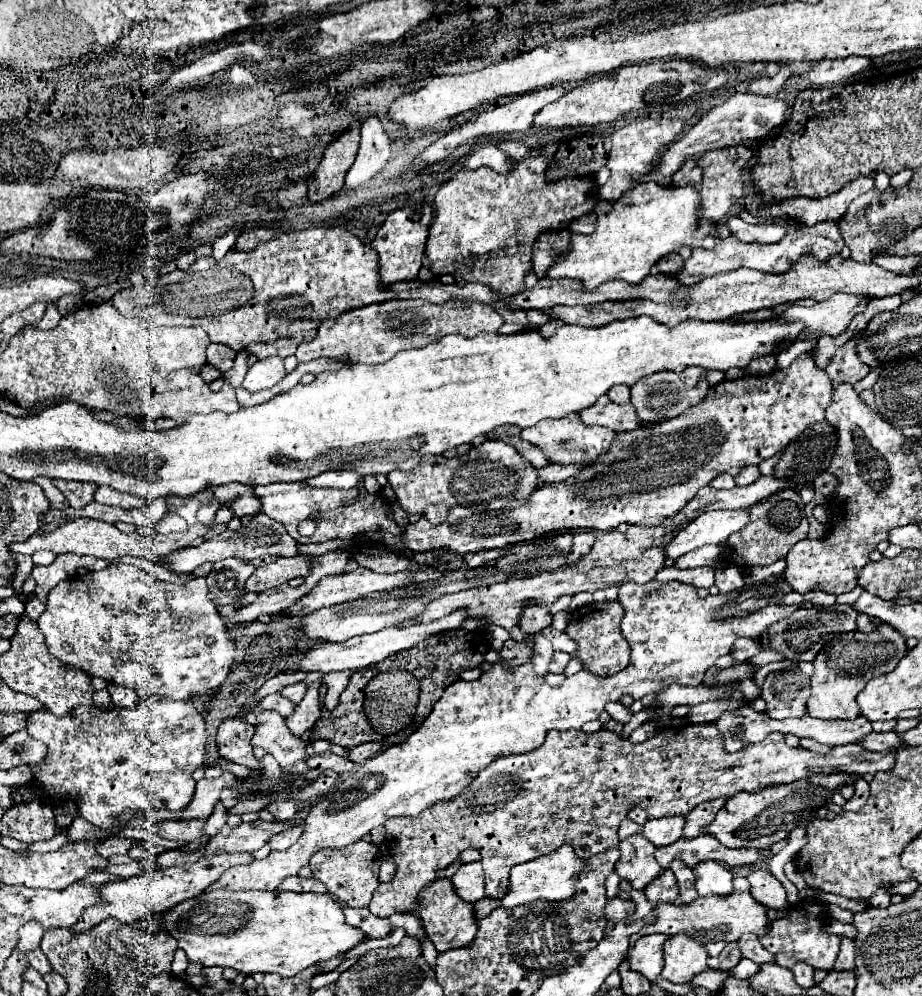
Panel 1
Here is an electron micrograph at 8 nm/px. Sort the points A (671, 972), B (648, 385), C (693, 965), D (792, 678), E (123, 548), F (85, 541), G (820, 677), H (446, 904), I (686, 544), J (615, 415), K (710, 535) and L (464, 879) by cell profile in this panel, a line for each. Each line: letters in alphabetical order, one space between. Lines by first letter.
A C
B
D
E F
G
H
I K
J
L

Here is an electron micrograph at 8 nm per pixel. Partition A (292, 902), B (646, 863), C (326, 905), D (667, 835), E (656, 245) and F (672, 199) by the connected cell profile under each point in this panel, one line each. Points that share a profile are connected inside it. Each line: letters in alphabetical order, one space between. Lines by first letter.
A C
B
D
E F

